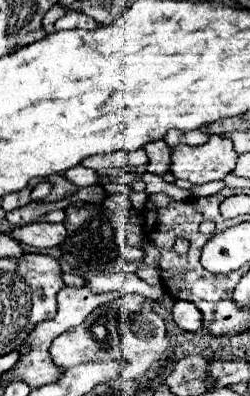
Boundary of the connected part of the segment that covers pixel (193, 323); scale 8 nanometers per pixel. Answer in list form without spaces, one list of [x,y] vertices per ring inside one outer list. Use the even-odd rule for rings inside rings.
[[[176,300],[174,308],[172,308],[172,318],[180,328],[184,328],[188,332],[196,332],[202,326],[200,310],[192,302],[186,302],[186,300]]]

